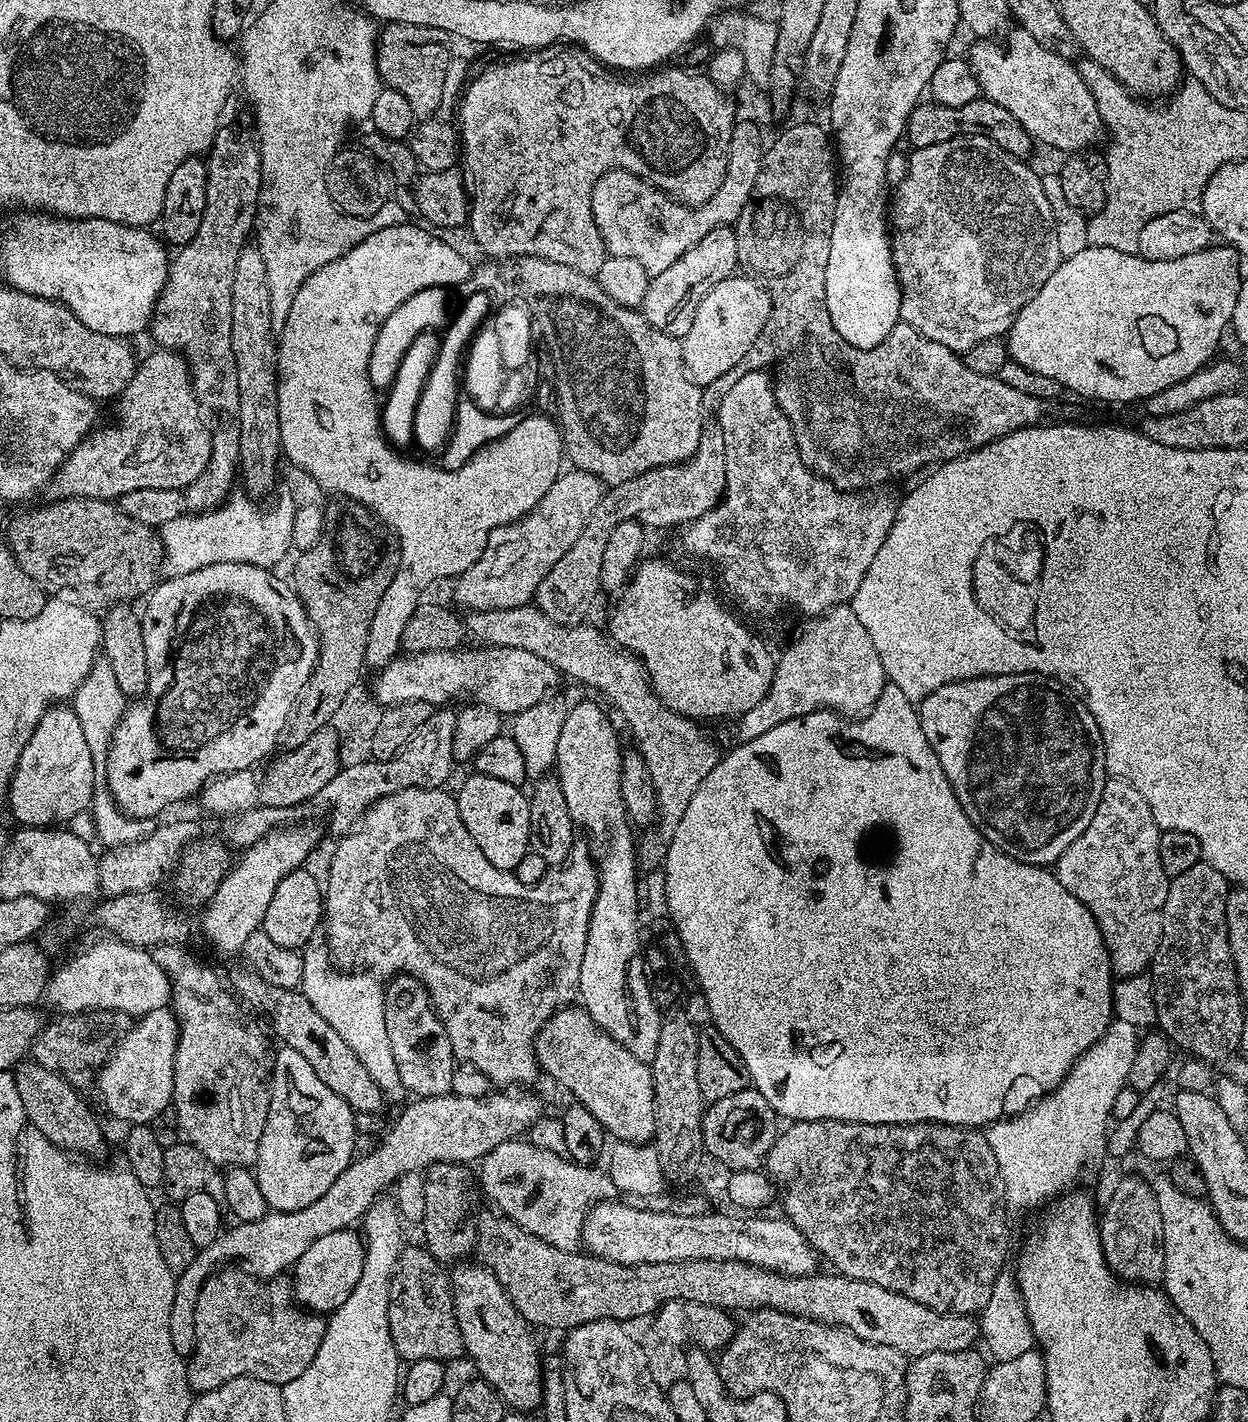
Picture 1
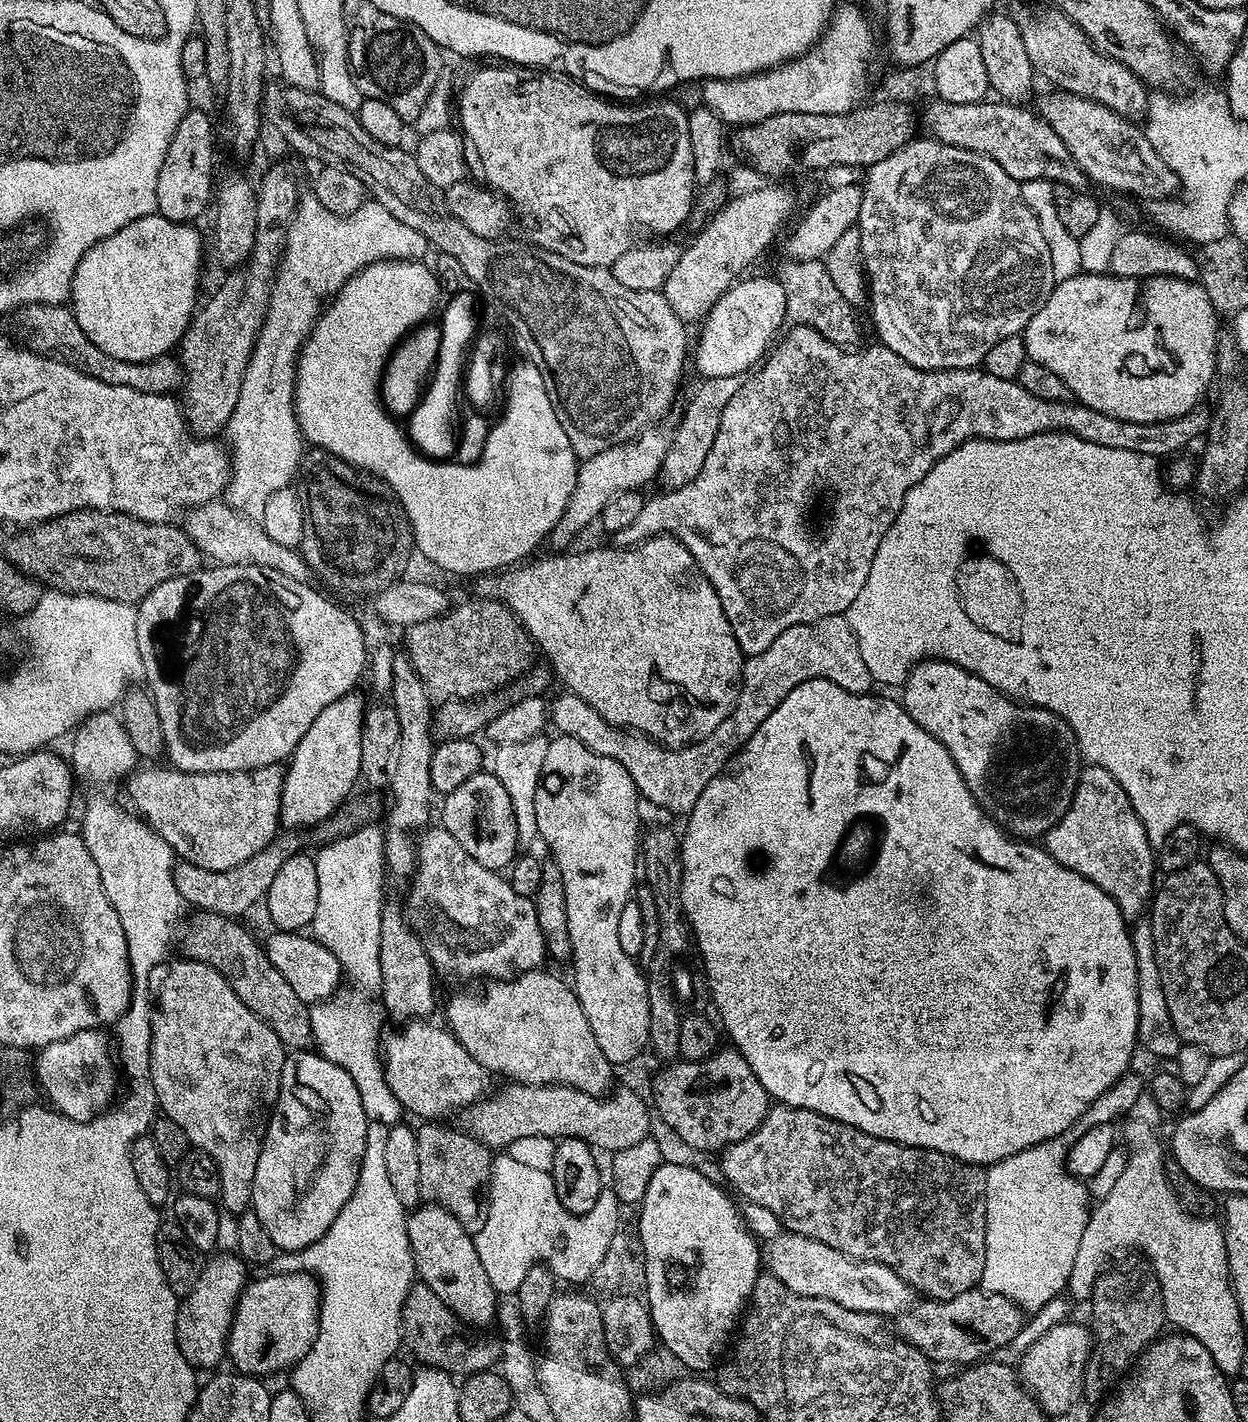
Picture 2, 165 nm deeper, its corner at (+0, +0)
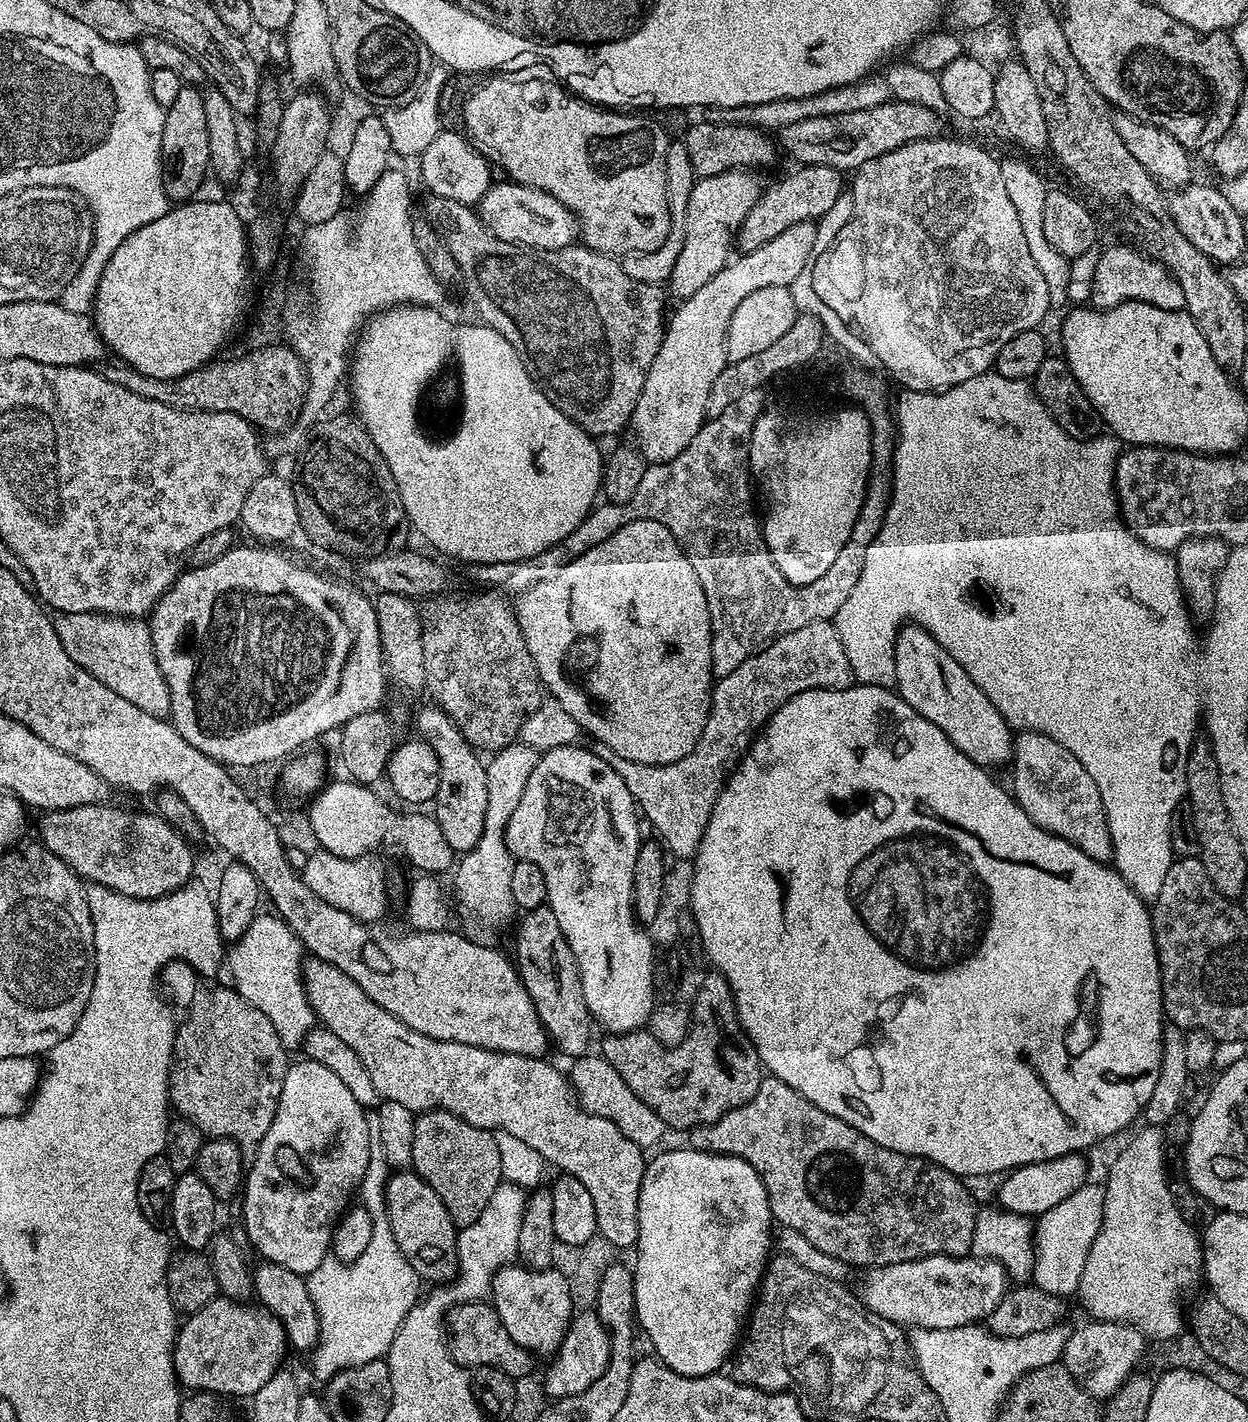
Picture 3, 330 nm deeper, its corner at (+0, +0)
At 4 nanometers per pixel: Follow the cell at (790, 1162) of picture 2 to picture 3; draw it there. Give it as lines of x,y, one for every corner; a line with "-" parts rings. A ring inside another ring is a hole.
765,1075
761,1079
754,1098
750,1098
750,1102
722,1114
722,1118
718,1118
714,1122
700,1124
691,1129
687,1136
687,1147
694,1150
713,1152
723,1156
737,1156
750,1162
750,1166
754,1166
754,1170
758,1170
758,1174
768,1191
773,1221
777,1225
798,1230
798,1234
810,1238
810,1242
814,1242
814,1246
818,1246
818,1250
830,1254
830,1258
838,1258
853,1269
881,1268
887,1264
901,1264
911,1260
921,1260
927,1256
966,1256
972,1252
978,1204
972,1201
972,1196
968,1193
967,1186
964,1185
967,1183
961,1177
955,1176
950,1170
946,1170
934,1162
930,1162
925,1156
898,1154
898,1150
886,1150
886,1146
878,1146
878,1142
866,1138
866,1134
862,1134
854,1126
842,1122
842,1118
834,1118
834,1114
826,1114
826,1110
818,1110
818,1106
814,1106
814,1102
810,1102
798,1090
786,1086
786,1082
782,1082
777,1076

